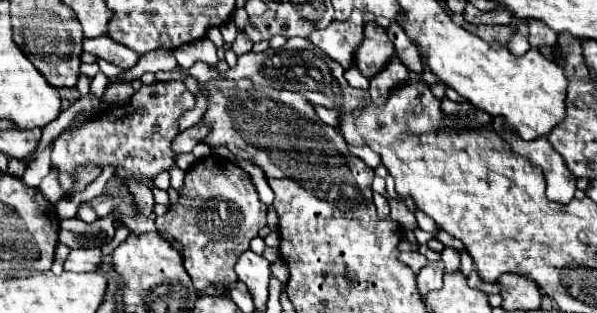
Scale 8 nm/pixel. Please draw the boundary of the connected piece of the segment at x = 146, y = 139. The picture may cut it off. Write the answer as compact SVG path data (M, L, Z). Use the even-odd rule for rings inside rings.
M170 80L160 86L146 86L132 96L128 108L108 108L100 118L86 120L80 128L62 132L52 144L52 164L60 172L60 184L72 192L74 168L96 162L98 166L124 164L126 158L160 158L160 172L174 166L174 152L170 150L172 138L178 134L178 118L194 106L194 94L180 80ZM124 160L124 162L122 162Z

